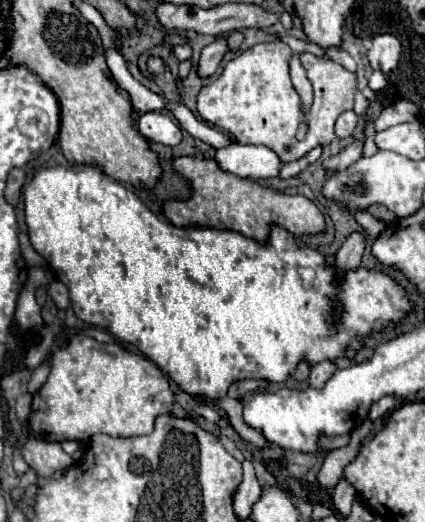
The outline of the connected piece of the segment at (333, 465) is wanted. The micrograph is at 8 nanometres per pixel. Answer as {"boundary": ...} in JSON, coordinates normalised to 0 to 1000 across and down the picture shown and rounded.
{"boundary":[[[856,807],[838,826],[828,826],[824,852],[805,856],[805,860],[786,860],[767,872],[767,879],[758,887],[758,898],[748,906],[748,925],[758,933],[791,933],[791,925],[805,918],[809,895],[838,875],[838,868],[847,860],[847,845],[866,833],[871,818],[875,818],[875,810]]]}

